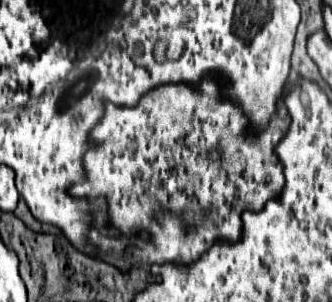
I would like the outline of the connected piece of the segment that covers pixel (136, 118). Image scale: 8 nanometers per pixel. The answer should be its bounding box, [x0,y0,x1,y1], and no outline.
[71,81,287,269]

